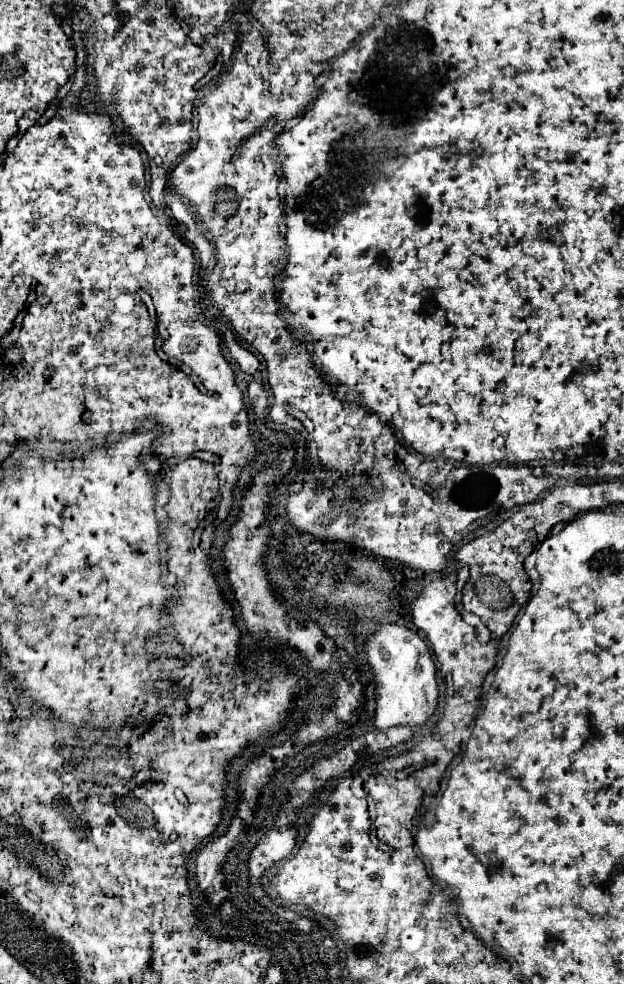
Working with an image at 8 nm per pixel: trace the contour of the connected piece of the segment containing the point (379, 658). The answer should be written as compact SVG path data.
M380 625L368 643L368 661L374 669L378 683L376 697L376 727L388 729L396 725L406 727L424 727L426 721L434 715L438 705L438 683L436 667L430 655L428 645L410 629L400 625Z

